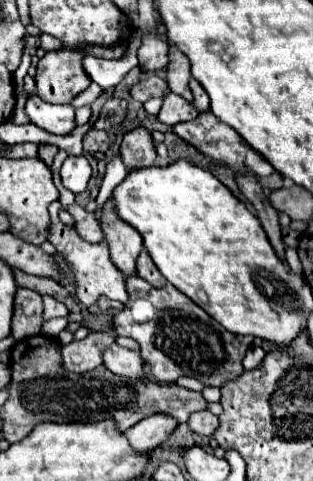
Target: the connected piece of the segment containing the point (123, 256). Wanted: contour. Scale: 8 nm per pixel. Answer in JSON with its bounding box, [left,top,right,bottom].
[101,201,143,277]

